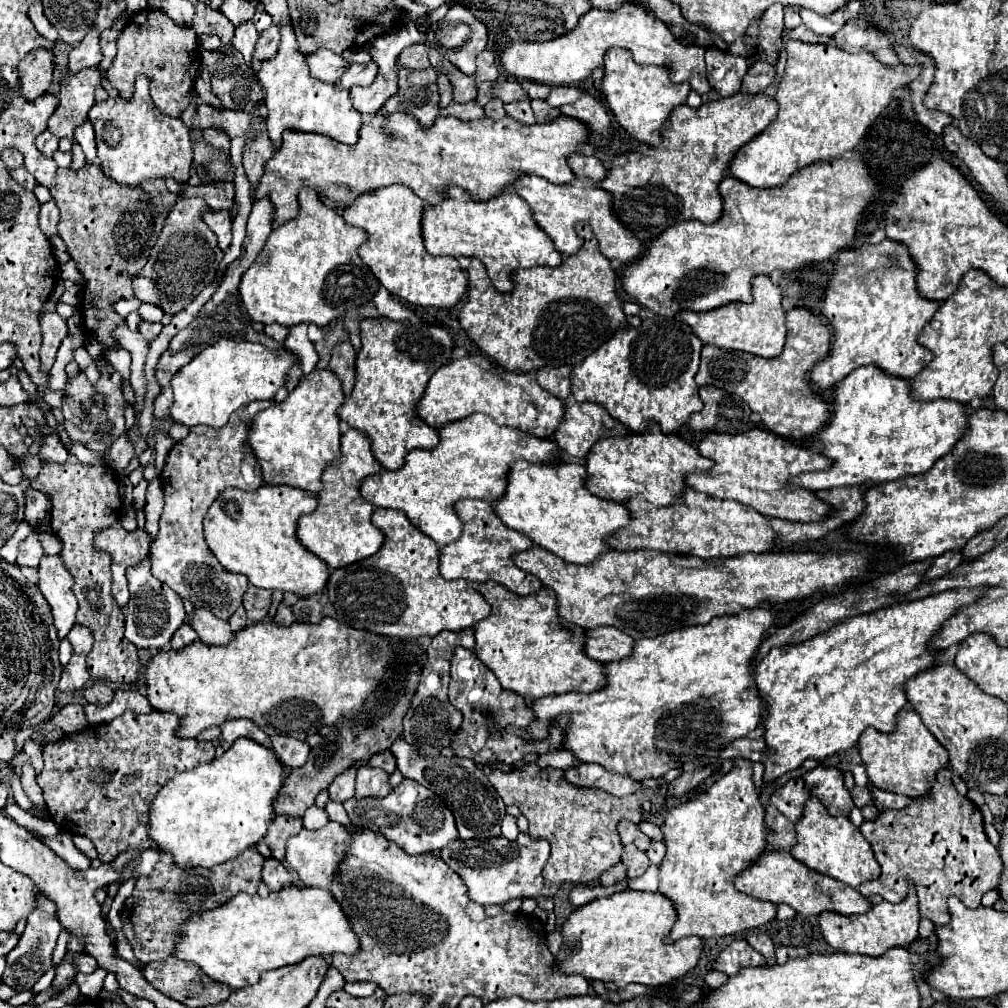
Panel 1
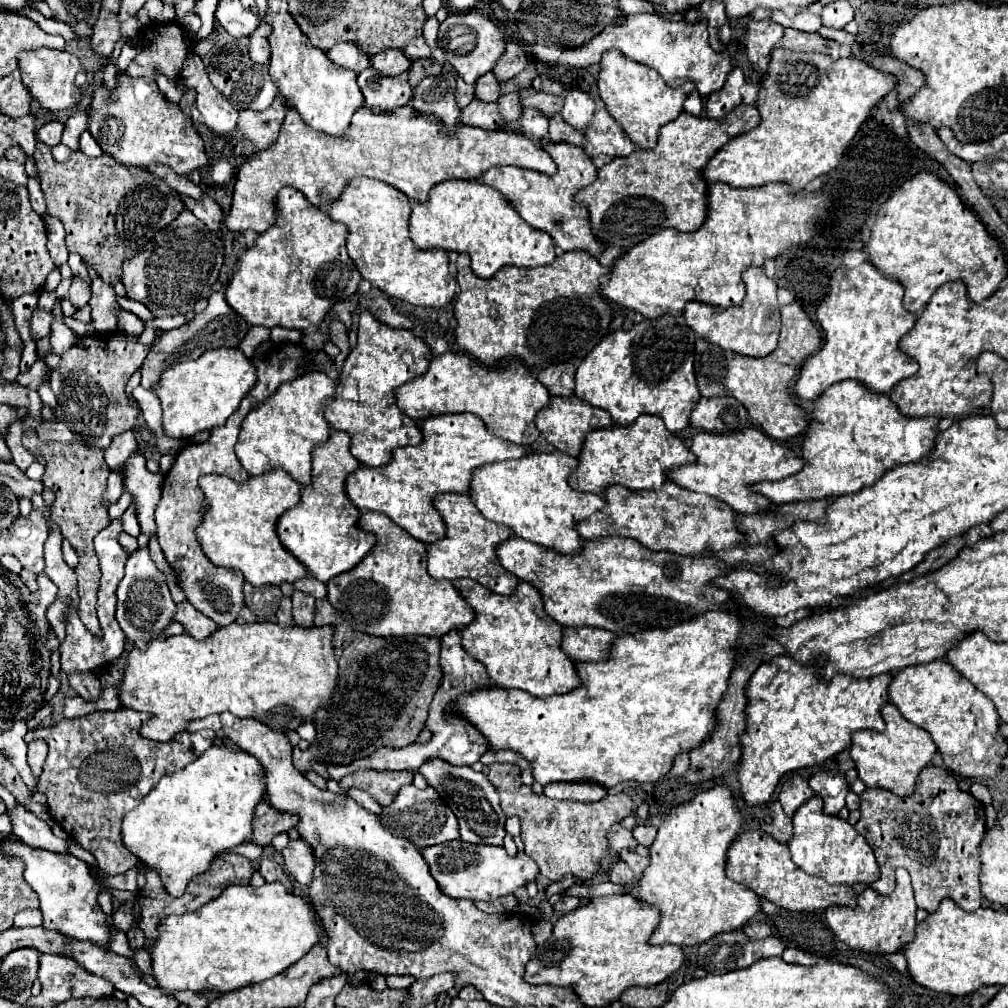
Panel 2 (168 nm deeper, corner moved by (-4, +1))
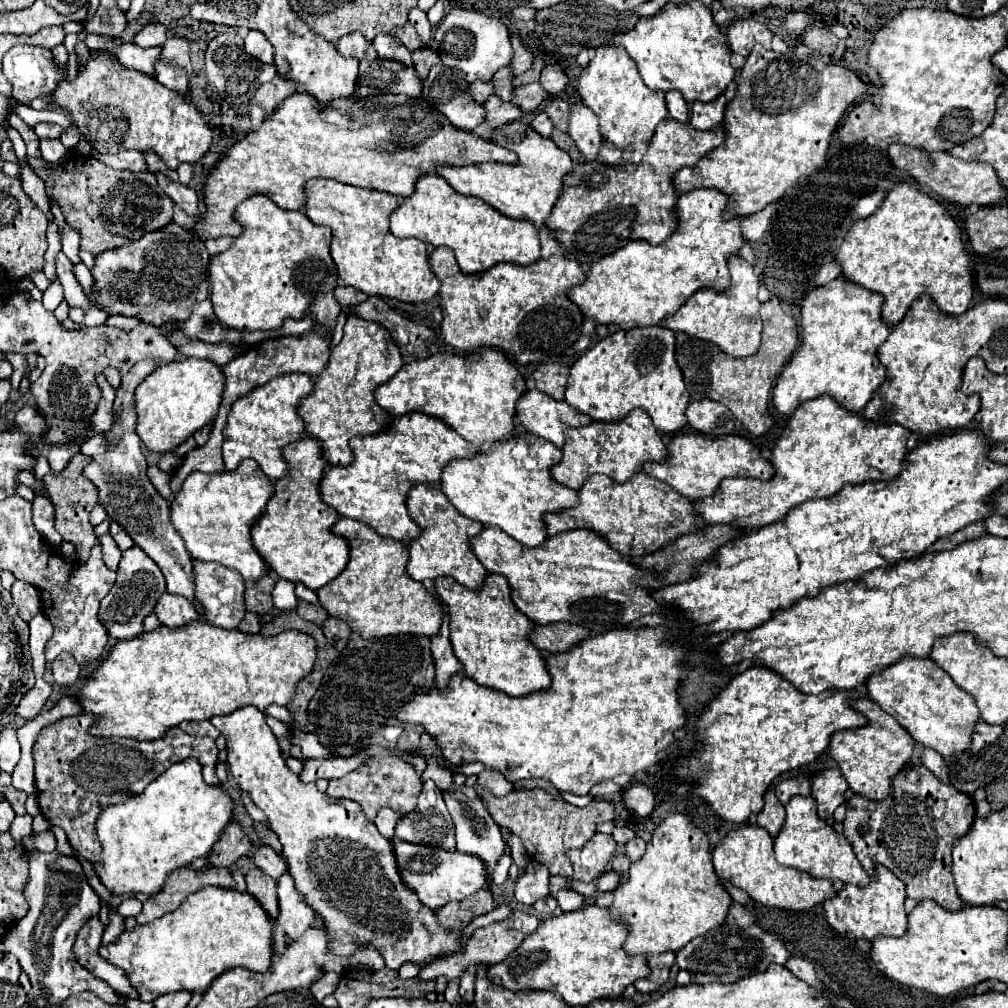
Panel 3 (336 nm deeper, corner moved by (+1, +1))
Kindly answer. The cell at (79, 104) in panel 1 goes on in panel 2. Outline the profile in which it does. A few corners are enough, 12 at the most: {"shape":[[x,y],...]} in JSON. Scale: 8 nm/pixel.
{"shape":[[64,50],[22,52],[24,84],[44,108],[74,108],[80,62]]}

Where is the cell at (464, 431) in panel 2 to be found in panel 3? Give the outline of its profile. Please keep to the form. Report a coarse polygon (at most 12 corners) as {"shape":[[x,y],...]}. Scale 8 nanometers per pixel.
{"shape":[[421,412],[355,436],[327,466],[321,500],[407,544],[413,484],[439,484],[477,454]]}

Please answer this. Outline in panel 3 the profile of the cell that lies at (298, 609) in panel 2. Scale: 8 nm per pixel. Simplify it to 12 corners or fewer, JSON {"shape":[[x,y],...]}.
{"shape":[[303,604],[297,614],[317,626],[329,618],[319,604]]}

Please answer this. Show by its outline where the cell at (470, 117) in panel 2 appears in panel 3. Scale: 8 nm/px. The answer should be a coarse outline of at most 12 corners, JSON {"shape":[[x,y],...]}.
{"shape":[[491,96],[485,104],[487,122],[501,126],[521,118],[521,108]]}

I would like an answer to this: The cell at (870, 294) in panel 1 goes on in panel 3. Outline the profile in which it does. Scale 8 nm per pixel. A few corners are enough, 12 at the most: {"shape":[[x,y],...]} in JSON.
{"shape":[[837,278],[801,302],[773,406],[861,412],[885,368],[883,296]]}

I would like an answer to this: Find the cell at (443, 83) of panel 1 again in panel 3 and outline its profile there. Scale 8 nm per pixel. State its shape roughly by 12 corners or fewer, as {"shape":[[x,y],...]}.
{"shape":[[473,82],[471,96],[485,104],[493,94],[493,84]]}

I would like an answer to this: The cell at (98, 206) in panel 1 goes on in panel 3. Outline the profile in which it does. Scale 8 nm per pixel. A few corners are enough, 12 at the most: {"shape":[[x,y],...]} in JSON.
{"shape":[[13,110],[81,250],[99,254],[171,222],[153,174],[87,156],[47,164],[39,136]]}

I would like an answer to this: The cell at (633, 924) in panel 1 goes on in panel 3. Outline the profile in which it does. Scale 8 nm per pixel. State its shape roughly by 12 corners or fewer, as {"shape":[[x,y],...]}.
{"shape":[[593,904],[543,920],[487,978],[569,1006],[647,976]]}

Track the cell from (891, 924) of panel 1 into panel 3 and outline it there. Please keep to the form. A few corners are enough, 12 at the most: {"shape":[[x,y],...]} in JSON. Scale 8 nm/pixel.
{"shape":[[885,866],[823,902],[847,938],[903,936],[905,884]]}

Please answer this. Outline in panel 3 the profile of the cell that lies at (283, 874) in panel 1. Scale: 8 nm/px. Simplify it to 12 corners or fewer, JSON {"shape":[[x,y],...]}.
{"shape":[[249,870],[247,892],[273,920],[279,912],[275,880]]}

